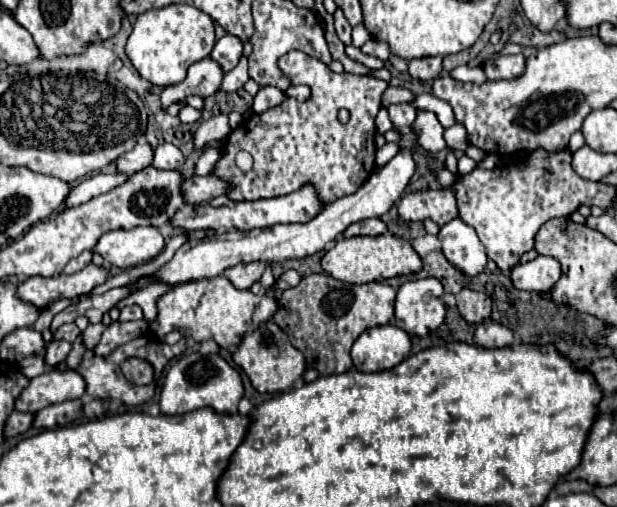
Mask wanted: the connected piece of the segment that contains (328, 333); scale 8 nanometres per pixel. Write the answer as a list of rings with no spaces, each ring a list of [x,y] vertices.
[[[310,274],[296,288],[284,290],[274,320],[290,336],[292,346],[304,354],[306,368],[314,368],[320,376],[330,376],[352,368],[350,348],[366,328],[394,322],[394,302],[396,290],[386,282],[356,286],[328,274]]]

